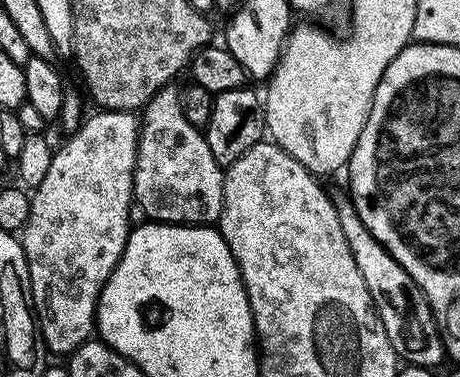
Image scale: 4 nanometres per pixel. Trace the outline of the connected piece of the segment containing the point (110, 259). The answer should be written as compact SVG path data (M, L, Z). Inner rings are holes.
M100 109L99 114L95 114L86 119L82 126L67 138L68 142L63 147L56 149L51 156L49 172L45 175L45 180L41 180L39 186L34 187L30 195L31 212L28 216L26 225L21 230L21 241L25 260L29 268L29 284L31 285L31 305L35 312L35 321L39 336L44 347L47 346L55 354L70 356L75 353L75 349L88 341L96 329L95 309L99 303L99 297L103 291L103 285L109 280L115 265L121 260L123 249L127 243L127 236L131 233L133 227L131 224L131 208L133 205L133 195L135 193L135 165L137 164L137 148L139 147L139 127L140 119L134 113L124 112L121 110L104 110Z

